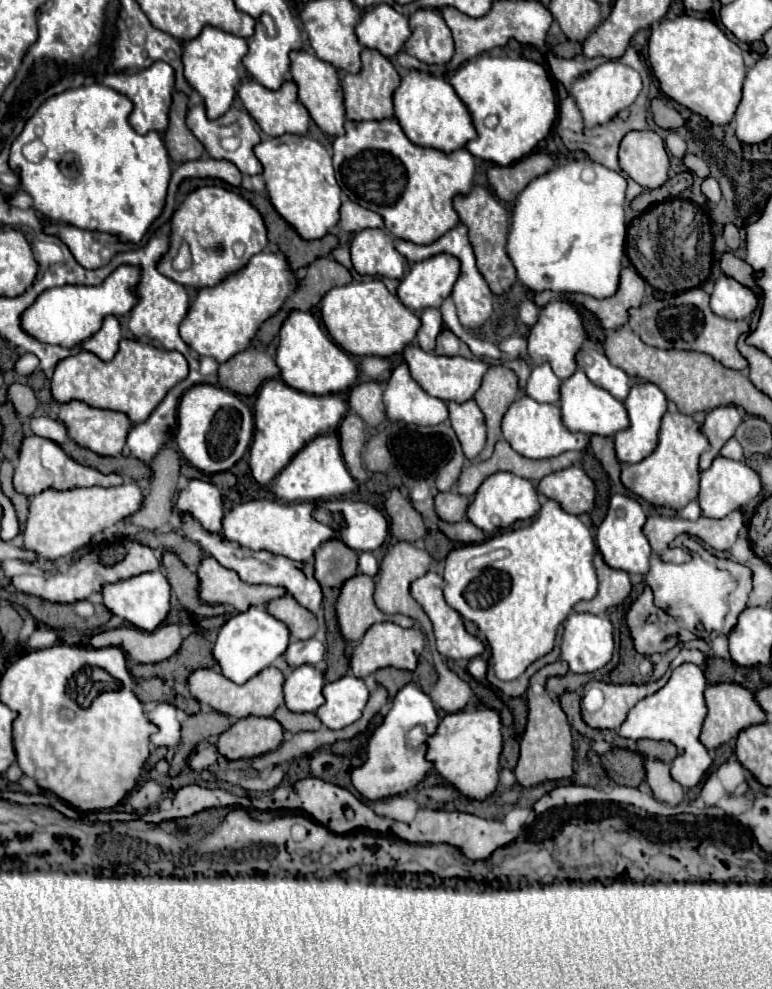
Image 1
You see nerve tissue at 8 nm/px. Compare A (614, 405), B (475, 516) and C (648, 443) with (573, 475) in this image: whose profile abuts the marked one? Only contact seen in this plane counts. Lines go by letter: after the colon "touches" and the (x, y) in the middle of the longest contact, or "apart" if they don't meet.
A: apart
B: touches (538, 491)
C: apart

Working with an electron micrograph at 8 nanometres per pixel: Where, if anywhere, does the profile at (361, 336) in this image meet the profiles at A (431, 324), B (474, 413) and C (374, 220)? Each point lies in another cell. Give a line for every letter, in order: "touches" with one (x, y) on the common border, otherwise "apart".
A: touches (419, 327)
B: apart
C: apart

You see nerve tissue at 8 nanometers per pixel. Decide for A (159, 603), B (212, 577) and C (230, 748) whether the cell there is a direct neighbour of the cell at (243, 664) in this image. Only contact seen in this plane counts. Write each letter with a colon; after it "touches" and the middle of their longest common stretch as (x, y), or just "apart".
A: apart
B: touches (249, 608)
C: apart

